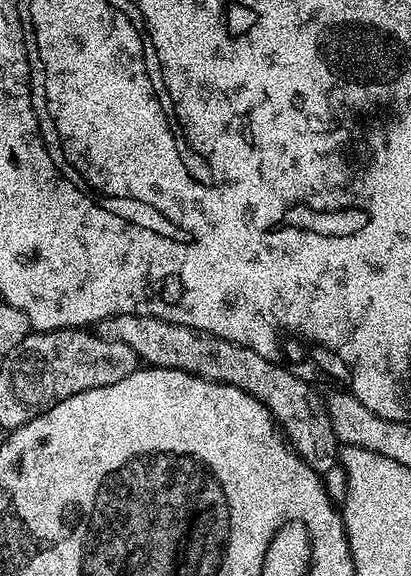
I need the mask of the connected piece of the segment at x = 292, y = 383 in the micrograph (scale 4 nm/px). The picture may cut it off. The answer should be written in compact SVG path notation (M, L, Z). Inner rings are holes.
M114 315L102 319L95 326L94 332L97 337L113 341L114 343L126 343L133 349L137 358L145 366L157 369L177 369L186 371L195 377L201 377L207 381L216 381L219 385L233 385L242 391L246 391L258 403L262 403L272 412L277 426L282 430L285 438L290 442L296 454L318 474L330 471L338 463L336 449L338 442L336 432L332 426L332 417L328 414L327 404L311 389L309 382L303 377L294 375L285 365L276 365L270 359L262 359L258 351L250 351L233 341L227 341L221 337L212 337L209 333L197 333L195 329L187 329L184 325L175 325L169 321L163 321L157 317L143 317L142 315Z

